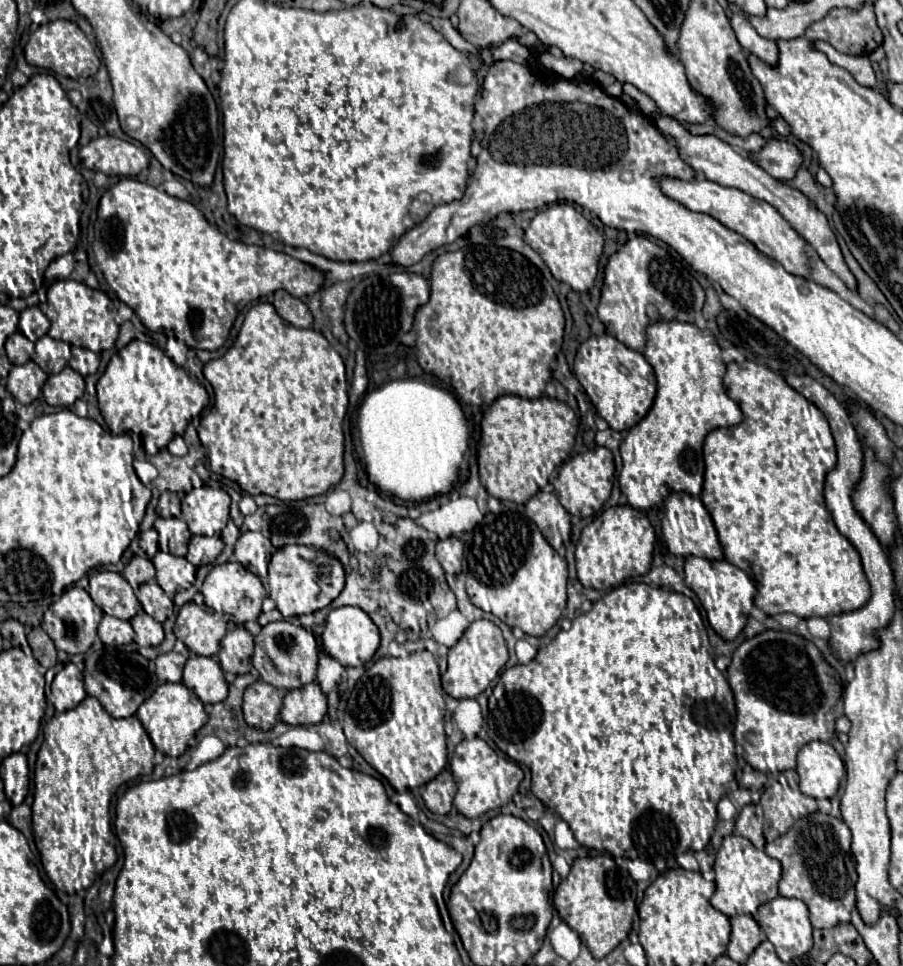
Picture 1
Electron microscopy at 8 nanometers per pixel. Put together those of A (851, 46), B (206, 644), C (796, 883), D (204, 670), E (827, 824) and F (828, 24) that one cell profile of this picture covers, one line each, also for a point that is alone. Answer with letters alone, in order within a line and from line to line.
A F
B
C E
D

